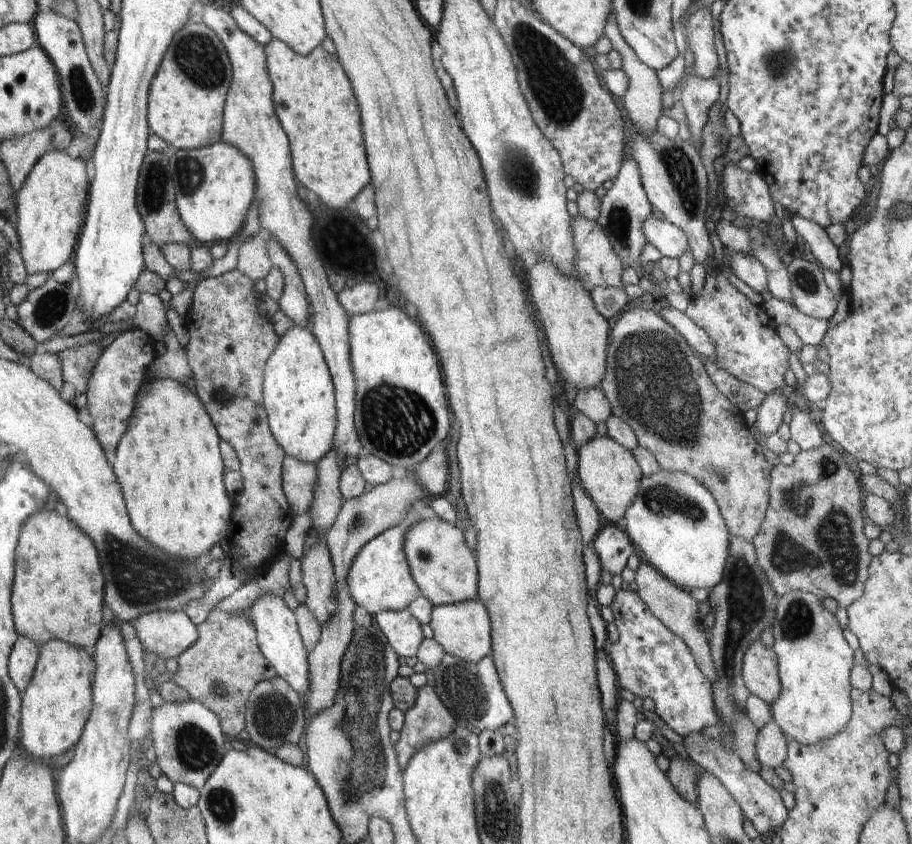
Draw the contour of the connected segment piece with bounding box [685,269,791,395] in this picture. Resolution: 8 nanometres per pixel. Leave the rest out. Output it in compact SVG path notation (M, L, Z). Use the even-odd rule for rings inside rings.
M719 269L707 274L700 294L699 298L692 295L685 314L714 342L716 358L712 362L766 395L780 390L785 384L784 374L790 369L788 360L791 350L778 336L774 320L762 306L752 304L732 286Z

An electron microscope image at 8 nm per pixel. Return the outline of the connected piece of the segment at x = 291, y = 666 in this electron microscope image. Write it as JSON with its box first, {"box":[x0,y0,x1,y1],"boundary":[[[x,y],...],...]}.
{"box":[248,594,310,696],"boundary":[[[264,594],[248,607],[248,617],[255,626],[260,652],[274,667],[277,676],[286,680],[298,694],[306,696],[310,688],[309,652],[302,642],[294,611],[284,604],[283,598]]]}

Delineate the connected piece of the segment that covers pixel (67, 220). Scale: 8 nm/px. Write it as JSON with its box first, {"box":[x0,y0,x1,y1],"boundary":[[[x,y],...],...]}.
{"box":[15,150,88,274],"boundary":[[[52,150],[52,152],[48,152],[34,164],[28,176],[26,176],[22,188],[15,194],[16,208],[18,208],[15,229],[21,246],[20,254],[28,274],[38,274],[39,272],[53,273],[62,264],[72,260],[83,229],[88,190],[86,161],[80,157],[70,157],[66,150]]]}

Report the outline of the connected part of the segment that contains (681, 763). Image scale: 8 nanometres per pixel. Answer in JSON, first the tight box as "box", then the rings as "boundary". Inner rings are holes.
{"box":[665,755,700,804],"boundary":[[[679,755],[669,759],[669,770],[665,774],[672,788],[678,792],[680,798],[688,800],[690,804],[697,803],[697,780],[700,769]]]}

